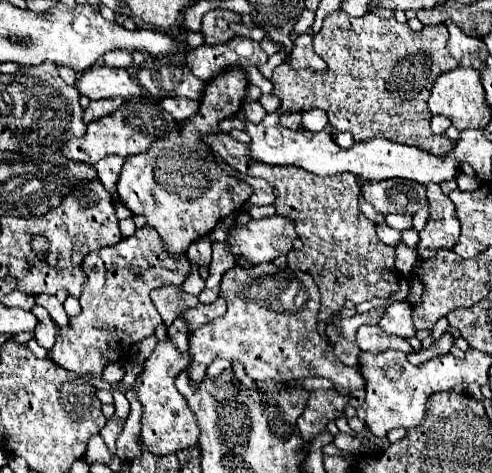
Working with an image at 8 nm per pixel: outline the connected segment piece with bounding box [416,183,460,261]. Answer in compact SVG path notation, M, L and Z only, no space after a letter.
M428 183L426 195L430 201L428 225L420 231L420 243L416 247L418 261L436 255L438 249L454 247L460 235L460 223L454 215L452 201L440 191L440 185Z

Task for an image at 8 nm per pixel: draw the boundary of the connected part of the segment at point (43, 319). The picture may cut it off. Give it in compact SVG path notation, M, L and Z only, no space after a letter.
M34 305L30 311L32 311L32 313L36 315L36 319L38 319L38 325L36 325L36 329L34 329L36 341L38 341L44 349L52 347L52 343L54 343L54 325L52 325L52 317L50 317L48 311L46 311L44 307L40 307L40 305Z

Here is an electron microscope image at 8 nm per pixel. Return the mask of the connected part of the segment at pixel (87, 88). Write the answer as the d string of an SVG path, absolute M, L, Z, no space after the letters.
M96 65L84 71L76 81L76 89L80 91L80 95L86 95L90 99L128 99L140 95L140 85L126 69L114 69L106 65Z

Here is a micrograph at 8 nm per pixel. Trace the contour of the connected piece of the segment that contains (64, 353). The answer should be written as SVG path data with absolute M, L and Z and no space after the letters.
M146 225L136 229L132 237L124 237L116 247L88 255L84 259L84 273L88 275L88 283L80 295L82 311L68 319L66 329L58 331L48 359L80 377L102 377L108 363L124 360L124 353L128 353L130 347L150 337L162 323L150 291L162 285L182 285L190 273L190 261L184 255L180 255L180 259L168 255L158 231Z

